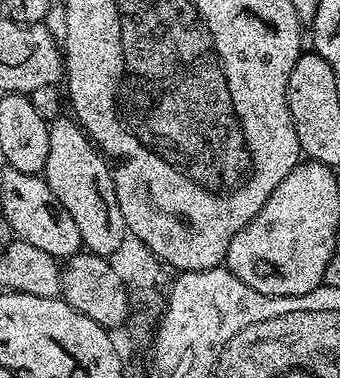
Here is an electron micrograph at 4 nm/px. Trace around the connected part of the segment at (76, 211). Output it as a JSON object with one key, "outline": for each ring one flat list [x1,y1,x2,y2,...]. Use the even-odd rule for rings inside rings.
{"outline":[[63,114,49,124,49,158,45,158,42,177,49,190,69,210,69,218,77,222,77,230,83,239,83,248,95,256,110,257,128,236,125,214,117,206,117,190,113,168,91,137,83,131,78,120]]}

